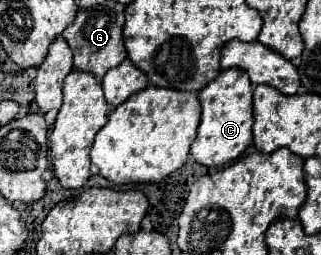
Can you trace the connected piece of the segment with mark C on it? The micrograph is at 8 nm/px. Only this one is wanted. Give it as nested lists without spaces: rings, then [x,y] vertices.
[[[231,68],[221,72],[211,84],[199,92],[201,102],[201,124],[197,138],[191,144],[191,156],[203,166],[223,166],[237,160],[245,148],[253,142],[253,86],[245,70]]]

